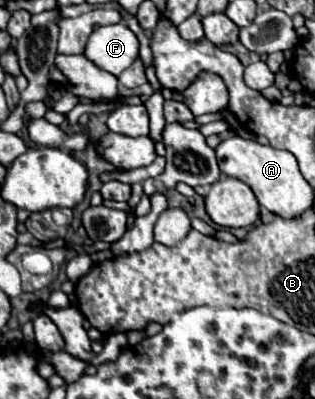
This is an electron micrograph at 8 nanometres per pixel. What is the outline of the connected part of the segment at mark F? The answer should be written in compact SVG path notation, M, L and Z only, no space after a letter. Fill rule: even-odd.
M126 24L96 28L86 44L84 56L98 68L120 76L138 56L138 38Z

